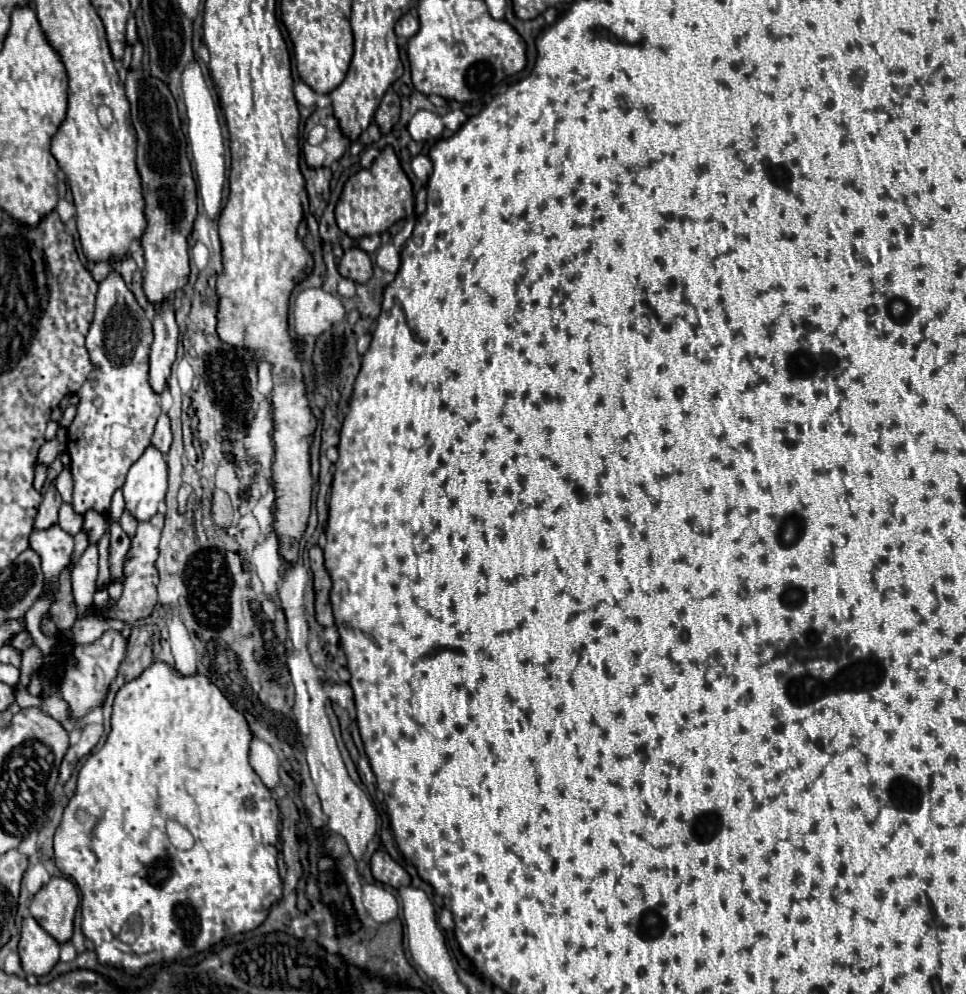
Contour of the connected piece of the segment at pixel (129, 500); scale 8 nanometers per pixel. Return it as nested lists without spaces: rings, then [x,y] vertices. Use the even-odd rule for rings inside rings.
[[[149,447],[127,473],[123,485],[125,511],[137,521],[149,521],[159,511],[159,503],[165,501],[165,493],[167,465],[163,455],[155,447]]]

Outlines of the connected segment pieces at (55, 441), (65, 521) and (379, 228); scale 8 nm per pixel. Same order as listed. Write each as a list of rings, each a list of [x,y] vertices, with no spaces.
[[[59,427],[57,435],[51,441],[45,441],[43,447],[39,449],[39,463],[51,465],[57,459],[57,455],[61,451],[65,451],[65,437],[67,437],[67,429],[65,427]]]
[[[63,503],[61,509],[59,509],[59,527],[63,531],[67,531],[69,535],[77,535],[83,527],[83,515],[81,513],[75,513],[71,505]]]
[[[387,145],[381,151],[381,155],[373,161],[373,165],[369,169],[357,171],[345,183],[343,197],[341,197],[341,201],[335,207],[335,219],[337,219],[339,229],[345,235],[349,235],[351,239],[359,239],[359,237],[383,233],[393,223],[397,223],[399,219],[405,219],[407,217],[405,203],[409,203],[409,217],[411,217],[415,213],[411,183],[409,183],[407,175],[403,173],[395,151]]]

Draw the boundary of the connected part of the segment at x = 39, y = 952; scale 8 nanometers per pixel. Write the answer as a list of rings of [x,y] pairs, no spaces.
[[[27,917],[21,927],[19,957],[27,975],[45,975],[59,961],[59,943],[33,917]]]

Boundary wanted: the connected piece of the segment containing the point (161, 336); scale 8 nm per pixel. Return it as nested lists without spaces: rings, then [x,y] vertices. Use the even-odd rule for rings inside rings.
[[[171,305],[155,307],[153,333],[155,333],[155,341],[151,345],[149,383],[155,393],[163,393],[167,379],[171,375],[171,365],[177,355],[177,337],[179,337],[179,329]]]

